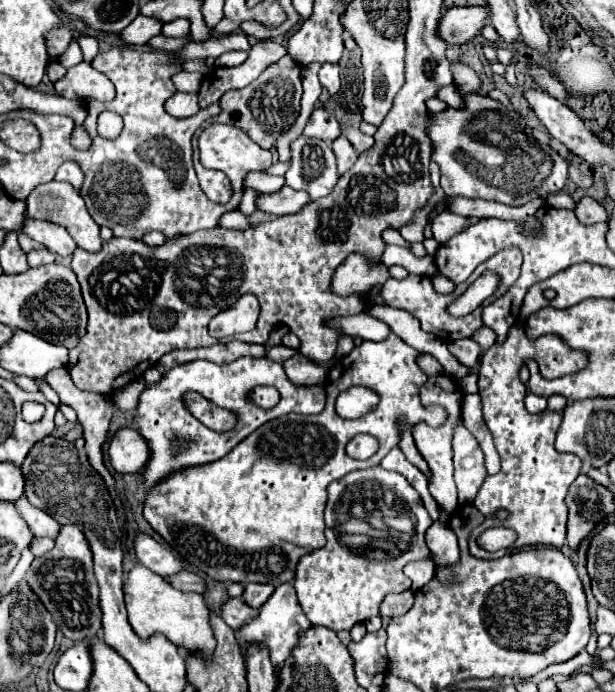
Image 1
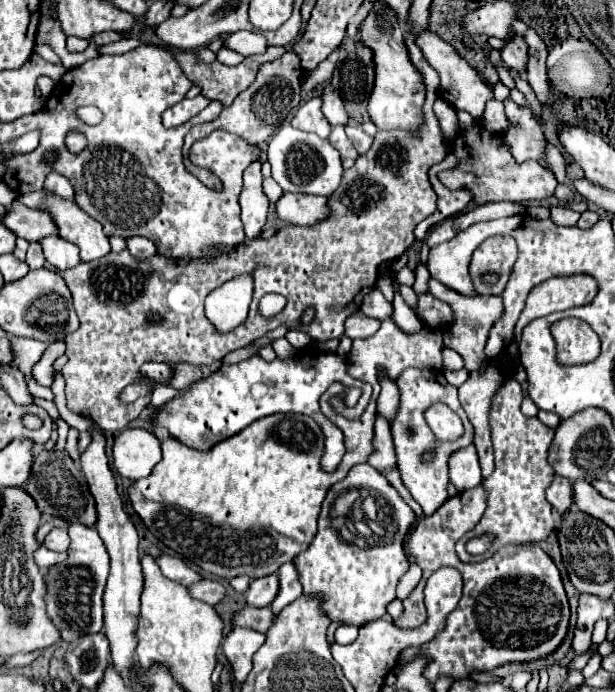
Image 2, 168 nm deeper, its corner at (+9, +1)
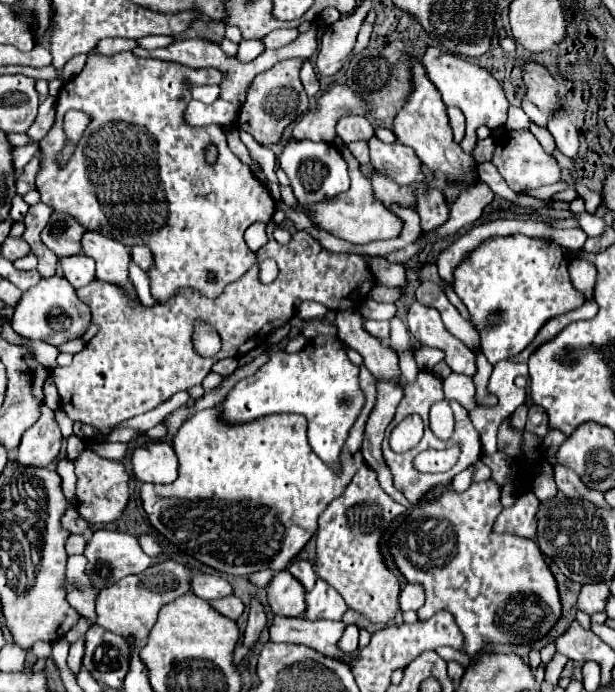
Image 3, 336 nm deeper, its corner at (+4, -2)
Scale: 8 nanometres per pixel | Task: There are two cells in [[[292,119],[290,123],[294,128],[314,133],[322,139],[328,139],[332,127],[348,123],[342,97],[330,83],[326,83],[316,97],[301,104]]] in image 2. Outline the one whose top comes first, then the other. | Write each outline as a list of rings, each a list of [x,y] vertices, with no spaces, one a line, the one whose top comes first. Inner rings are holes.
[[[326,83],[319,95],[322,101],[321,110],[325,118],[327,118],[330,127],[337,125],[346,126],[348,115],[342,104],[342,97],[335,90],[335,87],[330,83]]]
[[[318,93],[316,97],[311,97],[308,102],[298,107],[290,123],[298,130],[311,132],[319,136],[319,138],[328,139],[331,127],[321,110],[321,106],[322,101]]]

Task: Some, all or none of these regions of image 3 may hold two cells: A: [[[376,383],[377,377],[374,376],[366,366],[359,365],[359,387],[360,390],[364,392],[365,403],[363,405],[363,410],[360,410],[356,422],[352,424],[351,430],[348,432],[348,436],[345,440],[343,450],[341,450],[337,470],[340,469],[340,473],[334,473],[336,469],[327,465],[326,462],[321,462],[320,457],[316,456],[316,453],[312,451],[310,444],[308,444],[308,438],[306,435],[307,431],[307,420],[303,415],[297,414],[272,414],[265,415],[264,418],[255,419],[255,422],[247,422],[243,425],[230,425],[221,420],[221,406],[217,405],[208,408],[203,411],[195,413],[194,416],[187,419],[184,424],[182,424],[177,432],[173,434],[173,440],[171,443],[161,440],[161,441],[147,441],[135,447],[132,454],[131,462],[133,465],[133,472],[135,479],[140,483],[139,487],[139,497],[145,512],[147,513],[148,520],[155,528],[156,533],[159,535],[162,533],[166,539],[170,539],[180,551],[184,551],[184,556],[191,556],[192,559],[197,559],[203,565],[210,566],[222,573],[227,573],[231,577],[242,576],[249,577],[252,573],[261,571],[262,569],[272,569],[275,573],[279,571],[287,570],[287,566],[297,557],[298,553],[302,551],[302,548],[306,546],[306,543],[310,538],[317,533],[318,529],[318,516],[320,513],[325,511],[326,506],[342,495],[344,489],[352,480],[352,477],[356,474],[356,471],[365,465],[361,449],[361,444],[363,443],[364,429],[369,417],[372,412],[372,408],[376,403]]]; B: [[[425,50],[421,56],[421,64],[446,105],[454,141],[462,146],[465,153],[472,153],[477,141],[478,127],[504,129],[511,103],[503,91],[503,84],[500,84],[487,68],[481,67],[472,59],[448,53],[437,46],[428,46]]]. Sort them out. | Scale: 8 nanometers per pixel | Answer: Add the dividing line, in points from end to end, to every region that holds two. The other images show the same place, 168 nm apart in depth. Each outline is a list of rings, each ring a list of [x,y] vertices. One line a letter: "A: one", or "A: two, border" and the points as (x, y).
A: two, border (171, 443), (178, 461), (178, 472), (175, 479), (169, 483), (145, 481), (140, 483)
B: two, border (447, 108), (455, 106), (463, 114), (464, 135), (460, 143)

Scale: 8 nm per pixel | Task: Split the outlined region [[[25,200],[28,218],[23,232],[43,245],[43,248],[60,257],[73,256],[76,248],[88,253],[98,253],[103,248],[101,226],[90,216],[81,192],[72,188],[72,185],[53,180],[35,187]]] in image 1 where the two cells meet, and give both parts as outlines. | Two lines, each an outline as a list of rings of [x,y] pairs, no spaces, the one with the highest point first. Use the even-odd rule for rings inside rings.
[[[53,180],[35,187],[25,200],[29,218],[61,225],[68,230],[77,248],[82,248],[88,253],[98,253],[103,248],[103,239],[100,237],[101,226],[90,216],[81,192],[72,188],[72,185]]]
[[[28,217],[23,232],[37,243],[43,245],[43,248],[52,251],[56,256],[73,256],[77,248],[77,244],[69,235],[68,230],[61,227],[61,225]]]

